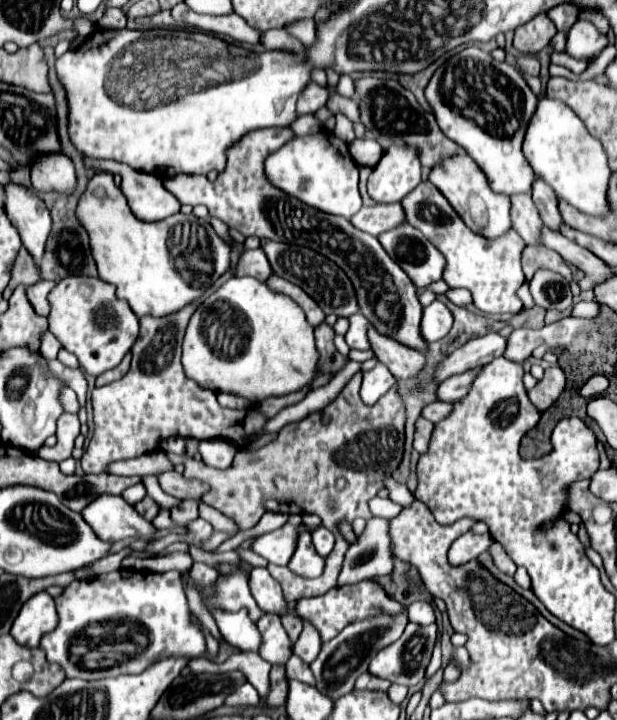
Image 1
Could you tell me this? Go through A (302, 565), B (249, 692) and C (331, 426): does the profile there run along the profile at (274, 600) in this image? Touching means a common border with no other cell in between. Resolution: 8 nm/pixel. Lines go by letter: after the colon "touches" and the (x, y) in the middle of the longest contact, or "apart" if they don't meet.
A: apart
B: apart
C: touches (280, 587)

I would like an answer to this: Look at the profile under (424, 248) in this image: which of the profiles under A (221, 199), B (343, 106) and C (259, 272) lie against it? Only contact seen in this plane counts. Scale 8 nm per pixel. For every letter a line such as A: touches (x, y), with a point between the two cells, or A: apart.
A: touches (396, 262)
B: apart
C: apart

